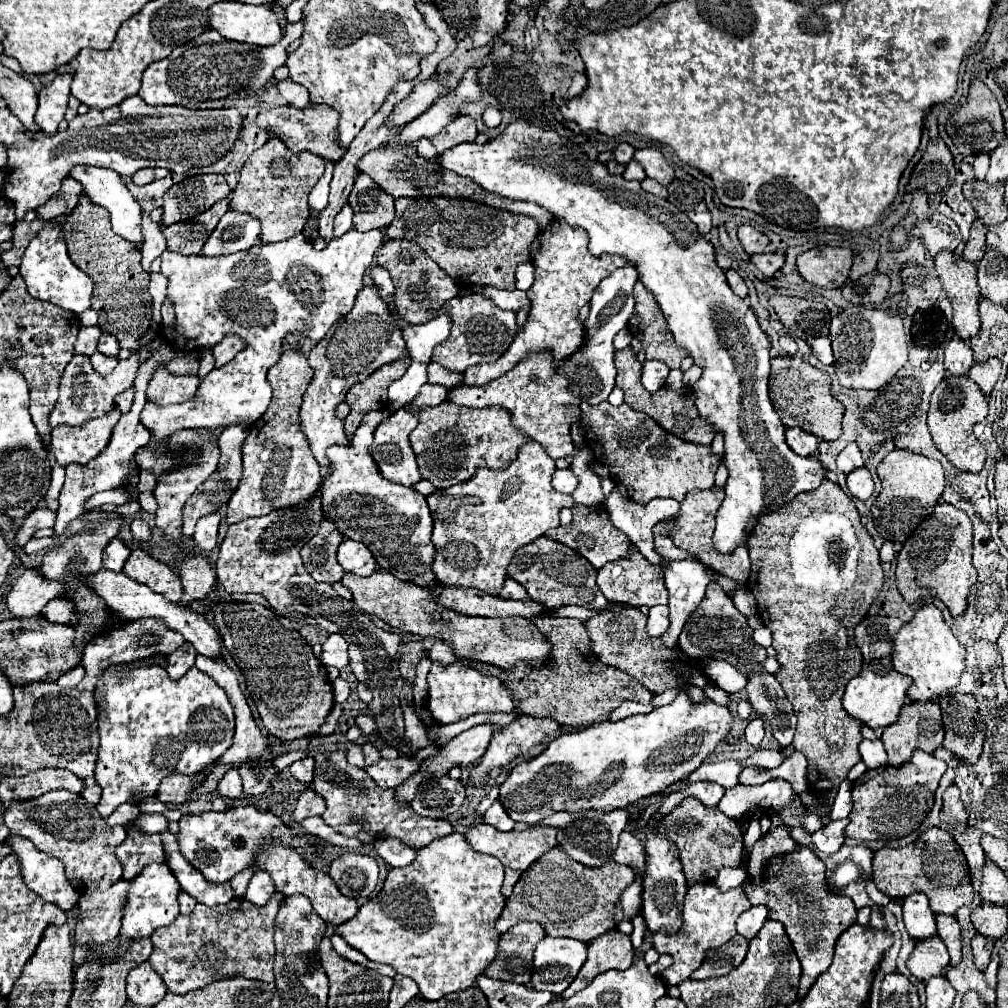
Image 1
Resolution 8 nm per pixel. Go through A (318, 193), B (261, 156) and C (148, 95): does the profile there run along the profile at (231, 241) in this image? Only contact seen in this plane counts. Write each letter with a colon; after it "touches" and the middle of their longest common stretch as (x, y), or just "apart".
A: apart
B: touches (251, 215)
C: apart

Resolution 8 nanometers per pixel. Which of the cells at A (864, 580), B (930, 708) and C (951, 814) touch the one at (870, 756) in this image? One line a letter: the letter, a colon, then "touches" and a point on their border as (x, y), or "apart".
A: touches (858, 750)
B: touches (885, 750)
C: apart

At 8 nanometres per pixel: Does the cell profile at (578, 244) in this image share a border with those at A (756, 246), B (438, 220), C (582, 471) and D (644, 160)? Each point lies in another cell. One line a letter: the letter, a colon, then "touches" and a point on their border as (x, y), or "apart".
A: apart
B: touches (533, 244)
C: touches (514, 366)
D: apart

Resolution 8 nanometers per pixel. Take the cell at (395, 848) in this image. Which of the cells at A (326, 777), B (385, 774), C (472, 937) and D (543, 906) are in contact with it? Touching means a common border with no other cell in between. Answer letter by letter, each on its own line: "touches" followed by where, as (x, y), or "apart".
A: touches (398, 840)
B: apart
C: touches (407, 864)
D: apart

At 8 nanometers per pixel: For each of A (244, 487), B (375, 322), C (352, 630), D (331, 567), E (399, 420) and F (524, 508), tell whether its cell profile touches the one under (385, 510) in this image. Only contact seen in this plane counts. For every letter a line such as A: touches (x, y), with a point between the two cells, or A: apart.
A: touches (321, 480)
B: touches (328, 447)
C: touches (321, 505)
D: touches (335, 527)
E: touches (376, 461)
F: touches (431, 540)

